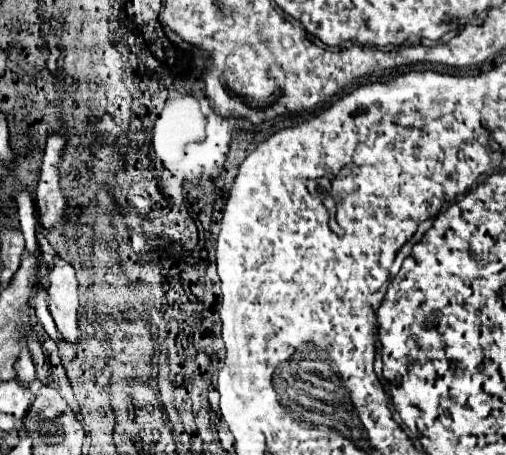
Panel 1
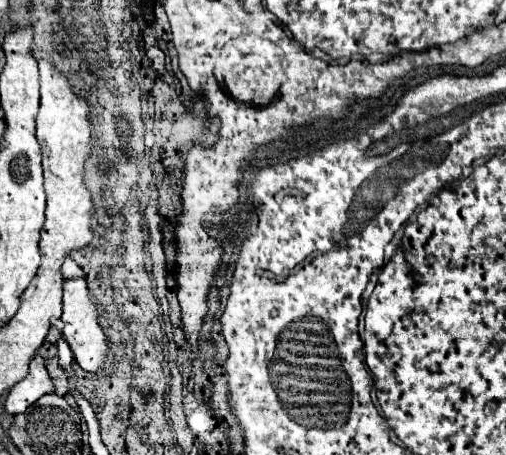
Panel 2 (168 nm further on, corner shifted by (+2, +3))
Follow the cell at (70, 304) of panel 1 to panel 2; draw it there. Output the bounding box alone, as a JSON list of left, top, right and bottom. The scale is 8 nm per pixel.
[61,279,109,375]

